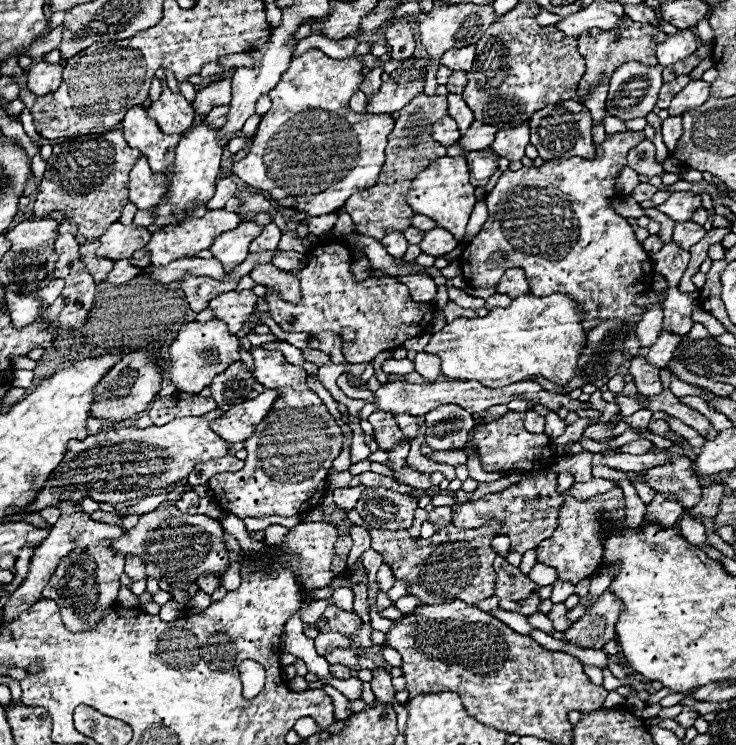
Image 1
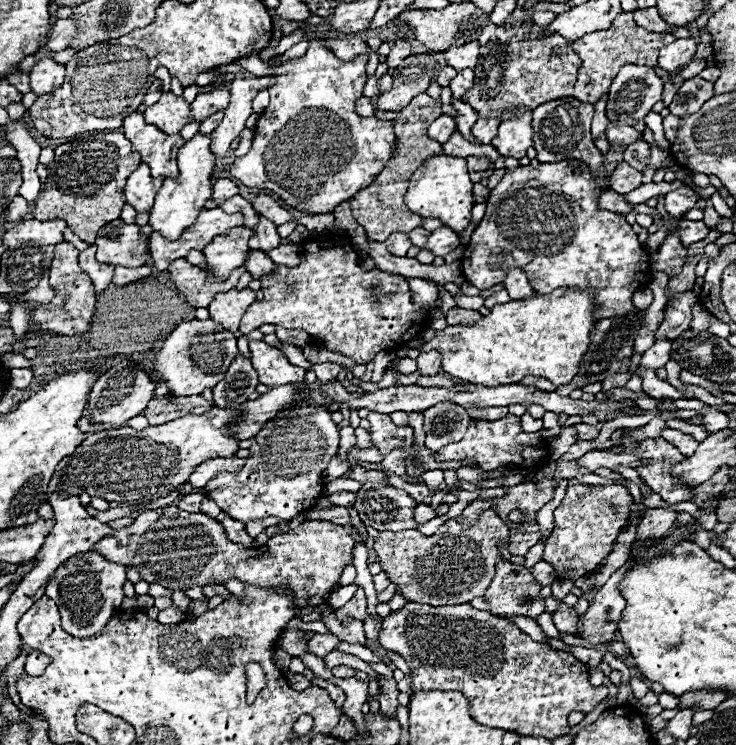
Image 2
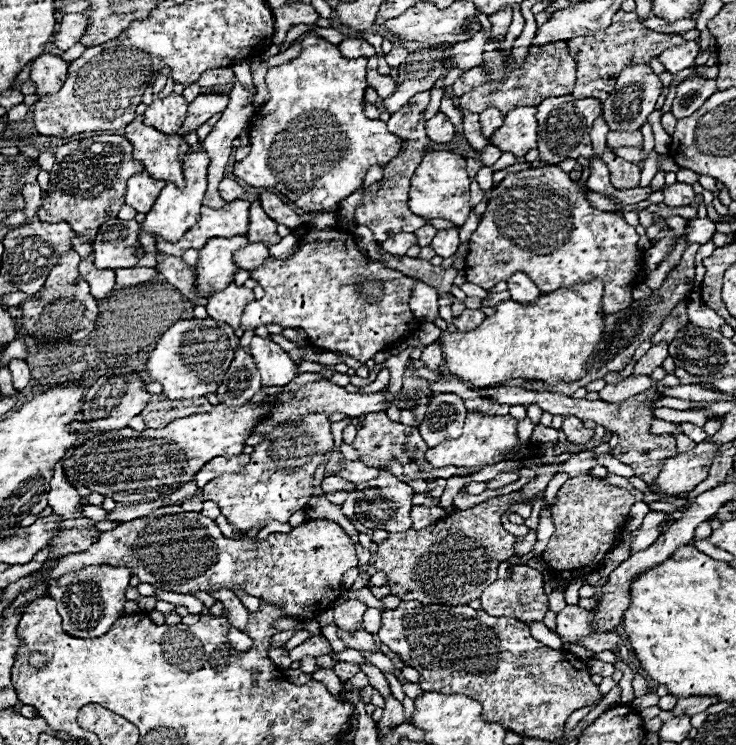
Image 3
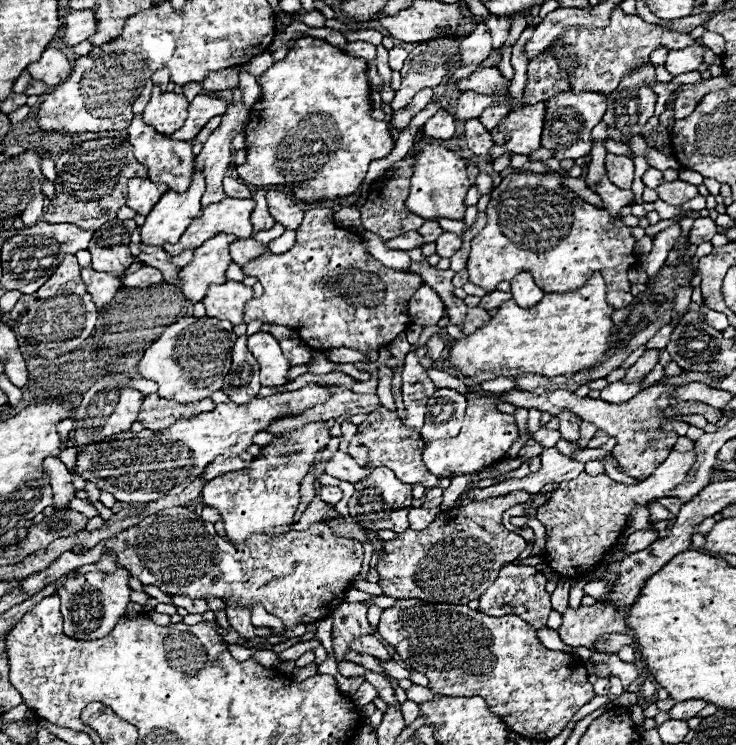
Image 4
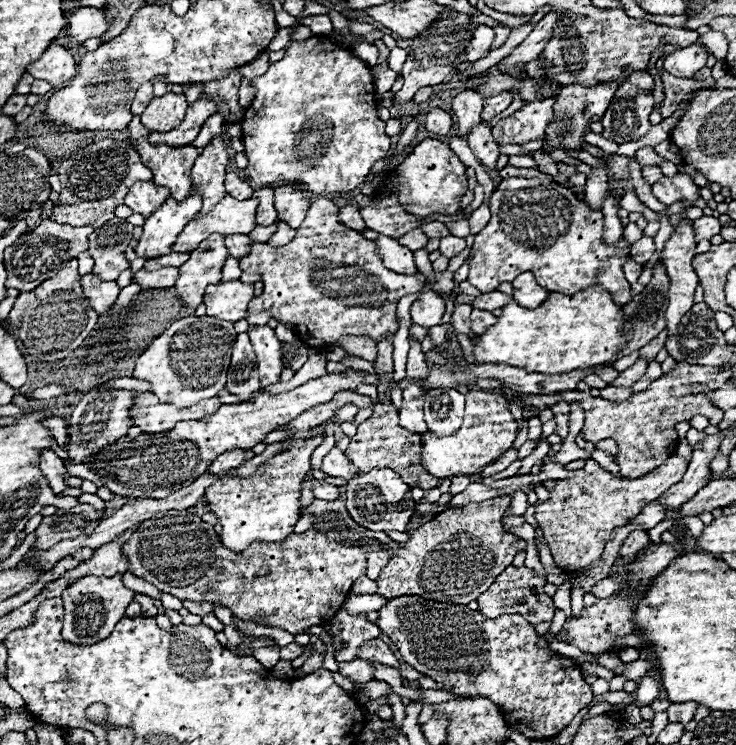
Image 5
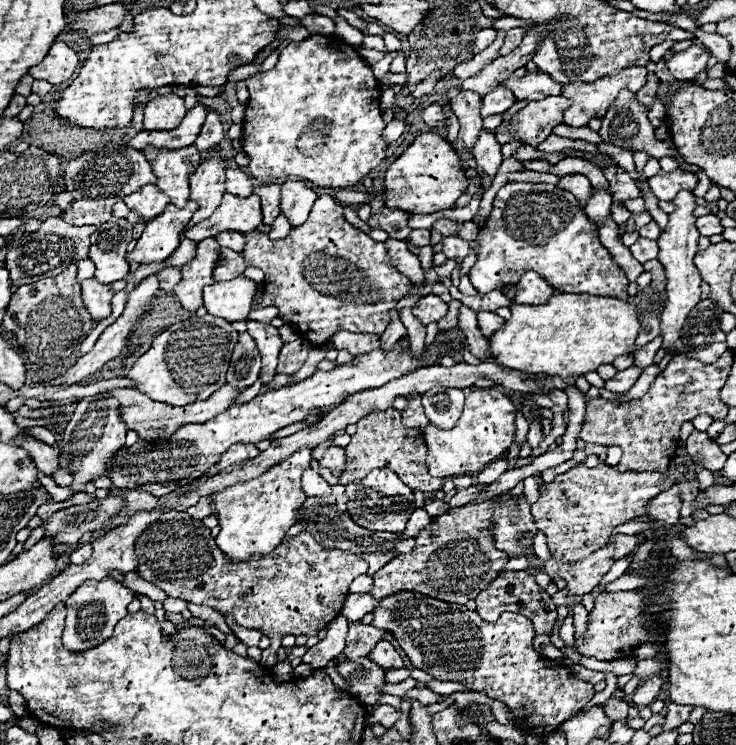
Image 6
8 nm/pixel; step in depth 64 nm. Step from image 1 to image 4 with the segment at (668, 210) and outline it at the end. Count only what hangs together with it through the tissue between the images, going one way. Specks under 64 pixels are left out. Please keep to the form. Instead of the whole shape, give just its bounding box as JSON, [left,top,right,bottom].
[656,180,698,206]

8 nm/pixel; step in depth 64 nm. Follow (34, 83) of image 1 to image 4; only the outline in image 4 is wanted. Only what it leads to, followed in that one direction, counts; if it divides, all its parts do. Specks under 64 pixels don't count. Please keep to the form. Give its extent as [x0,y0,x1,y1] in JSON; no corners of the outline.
[26,48,70,88]

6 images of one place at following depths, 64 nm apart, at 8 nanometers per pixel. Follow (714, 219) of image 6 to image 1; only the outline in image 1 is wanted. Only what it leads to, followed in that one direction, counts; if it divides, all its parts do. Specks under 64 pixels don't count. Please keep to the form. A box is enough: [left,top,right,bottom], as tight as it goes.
[672,222,704,250]

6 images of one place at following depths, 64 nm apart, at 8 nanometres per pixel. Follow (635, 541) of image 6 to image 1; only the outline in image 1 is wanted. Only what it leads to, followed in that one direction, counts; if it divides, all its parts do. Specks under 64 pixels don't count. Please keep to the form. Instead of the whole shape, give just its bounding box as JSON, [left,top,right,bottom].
[646,492,682,528]

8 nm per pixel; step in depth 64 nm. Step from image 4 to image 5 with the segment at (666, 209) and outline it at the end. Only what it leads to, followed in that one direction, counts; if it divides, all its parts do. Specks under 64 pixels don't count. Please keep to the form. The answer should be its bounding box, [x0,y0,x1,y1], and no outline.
[628,158,668,216]

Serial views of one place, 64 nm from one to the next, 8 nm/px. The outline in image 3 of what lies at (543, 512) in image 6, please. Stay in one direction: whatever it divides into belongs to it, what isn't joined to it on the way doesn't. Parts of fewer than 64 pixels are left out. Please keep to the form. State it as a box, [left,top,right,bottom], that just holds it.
[542,440,718,582]

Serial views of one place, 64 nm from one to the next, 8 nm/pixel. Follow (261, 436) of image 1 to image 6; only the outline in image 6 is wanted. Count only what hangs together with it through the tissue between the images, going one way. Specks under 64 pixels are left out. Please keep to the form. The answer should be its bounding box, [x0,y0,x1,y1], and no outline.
[210,320,310,560]

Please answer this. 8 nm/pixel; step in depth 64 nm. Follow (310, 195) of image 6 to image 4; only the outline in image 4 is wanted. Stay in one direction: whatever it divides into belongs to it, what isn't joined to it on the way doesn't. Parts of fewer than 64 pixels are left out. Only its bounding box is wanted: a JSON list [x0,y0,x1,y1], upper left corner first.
[266,190,304,230]

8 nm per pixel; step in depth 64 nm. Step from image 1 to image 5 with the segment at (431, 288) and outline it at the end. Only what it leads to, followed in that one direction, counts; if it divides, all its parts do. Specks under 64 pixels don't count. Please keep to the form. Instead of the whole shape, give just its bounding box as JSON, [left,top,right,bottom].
[410,290,446,328]

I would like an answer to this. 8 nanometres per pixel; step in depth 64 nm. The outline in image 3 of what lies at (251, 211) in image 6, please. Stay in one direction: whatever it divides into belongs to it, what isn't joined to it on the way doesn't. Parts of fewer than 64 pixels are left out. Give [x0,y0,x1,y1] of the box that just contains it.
[156,200,250,256]

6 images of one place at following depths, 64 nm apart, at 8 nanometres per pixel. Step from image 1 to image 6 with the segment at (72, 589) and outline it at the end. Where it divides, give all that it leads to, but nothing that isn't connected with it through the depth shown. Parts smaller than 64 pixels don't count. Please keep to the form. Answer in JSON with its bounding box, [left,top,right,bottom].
[62,576,136,652]

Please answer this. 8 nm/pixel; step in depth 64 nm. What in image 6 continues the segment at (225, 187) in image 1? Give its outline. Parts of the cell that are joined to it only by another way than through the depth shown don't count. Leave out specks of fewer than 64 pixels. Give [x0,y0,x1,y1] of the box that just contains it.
[226,170,252,196]

